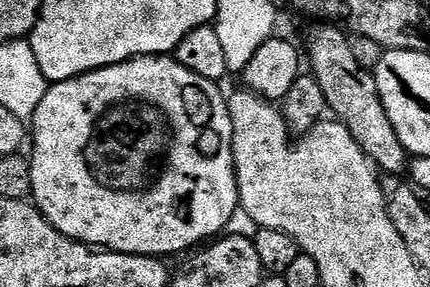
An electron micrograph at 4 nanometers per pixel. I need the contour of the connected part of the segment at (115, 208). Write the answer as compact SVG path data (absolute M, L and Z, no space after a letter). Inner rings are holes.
M151 56L149 58L130 58L115 66L105 66L99 70L93 70L90 74L81 74L78 78L70 78L66 82L55 82L49 87L40 100L40 108L36 108L32 119L32 146L34 151L28 154L30 167L32 168L32 202L38 207L45 218L56 227L64 236L68 236L77 242L83 242L85 246L93 246L115 254L145 254L147 256L167 256L166 254L178 254L181 250L190 250L193 246L201 247L211 240L217 239L223 233L222 230L234 218L234 213L239 213L240 203L238 201L238 171L234 168L234 133L232 132L232 116L230 115L230 104L227 95L222 95L223 87L217 82L204 80L204 76L196 76L196 72L188 72L184 64L180 64L173 56Z

